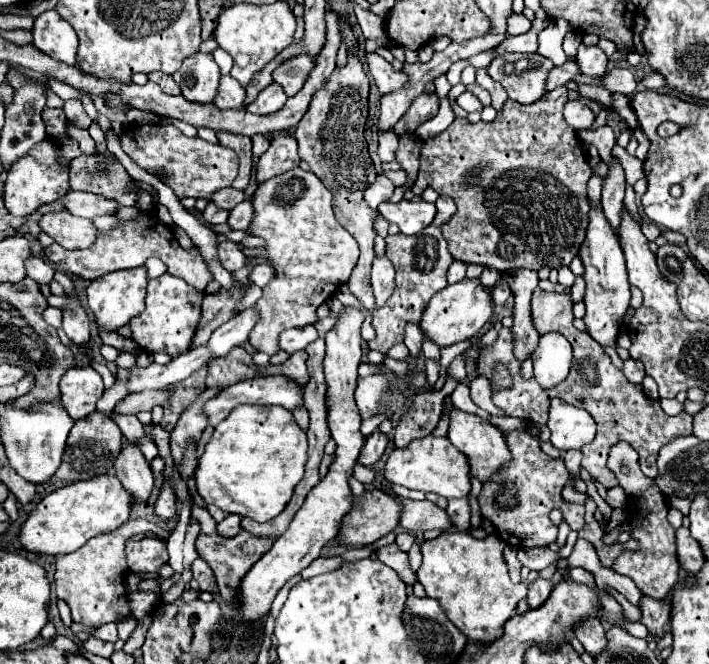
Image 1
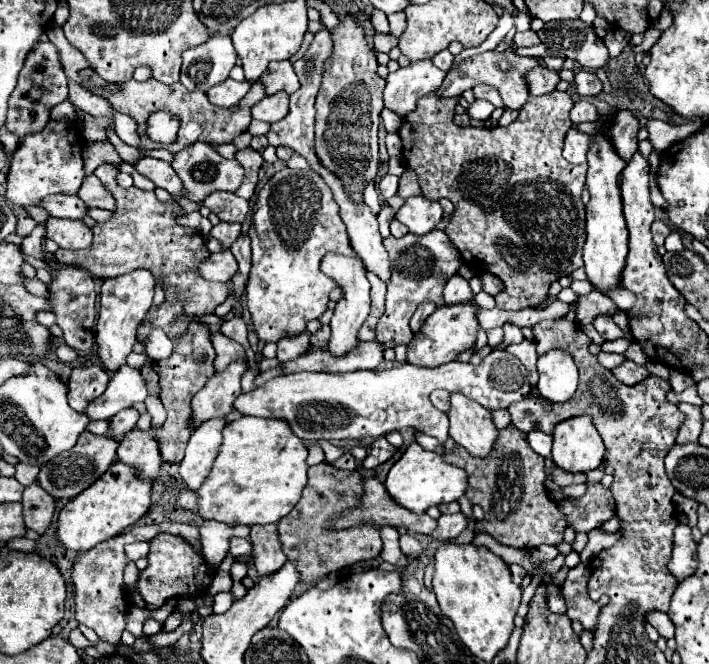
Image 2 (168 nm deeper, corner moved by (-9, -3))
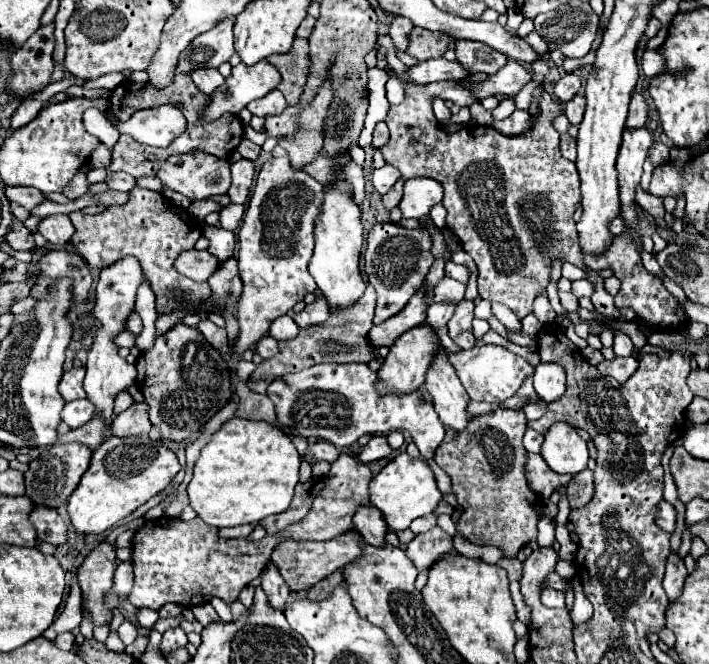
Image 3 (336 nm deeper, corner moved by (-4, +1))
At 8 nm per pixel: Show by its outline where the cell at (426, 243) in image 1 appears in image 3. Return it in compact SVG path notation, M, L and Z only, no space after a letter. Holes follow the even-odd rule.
M391 222L375 224L367 238L367 252L365 252L365 274L367 280L377 290L377 308L375 308L375 324L385 322L387 318L399 314L411 296L423 286L423 280L433 266L435 258L431 254L431 234L427 228L405 230Z

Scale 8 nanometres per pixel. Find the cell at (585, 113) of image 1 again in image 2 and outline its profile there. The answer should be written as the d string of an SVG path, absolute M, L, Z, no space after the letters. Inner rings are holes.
M580 100L574 104L574 108L570 110L570 120L574 124L580 124L580 122L596 122L598 120L598 112L594 108L592 102L588 100Z

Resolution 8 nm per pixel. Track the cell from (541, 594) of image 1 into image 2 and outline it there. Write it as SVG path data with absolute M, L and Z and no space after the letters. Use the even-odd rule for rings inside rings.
M548 584L548 608L550 608L550 612L556 612L556 614L566 612L564 596L560 592L560 586L556 586L556 584Z

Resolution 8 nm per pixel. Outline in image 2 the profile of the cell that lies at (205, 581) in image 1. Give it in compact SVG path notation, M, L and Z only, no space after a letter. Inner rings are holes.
M162 522L162 524L154 524L154 526L134 526L106 542L100 542L98 546L94 546L92 550L88 550L86 554L82 554L74 568L72 568L72 582L76 586L76 620L80 624L86 624L86 614L88 614L88 628L92 628L98 638L102 642L108 644L118 644L120 636L124 632L124 614L128 610L128 598L124 594L124 580L122 580L122 572L128 564L124 546L130 542L148 542L160 532L168 532L168 534L182 534L184 538L196 542L196 548L200 548L200 534L196 526L188 526L188 524L180 524L180 522Z

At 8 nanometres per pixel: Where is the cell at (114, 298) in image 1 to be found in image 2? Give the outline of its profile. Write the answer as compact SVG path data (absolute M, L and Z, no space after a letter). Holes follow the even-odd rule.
M136 270L128 272L116 278L106 278L100 290L100 310L98 320L94 328L94 338L98 346L98 358L104 364L106 372L116 372L116 368L122 368L126 364L126 356L132 352L132 346L136 344L136 330L140 322L144 320L146 312L150 310L152 298L154 298L156 282L150 276L148 270Z

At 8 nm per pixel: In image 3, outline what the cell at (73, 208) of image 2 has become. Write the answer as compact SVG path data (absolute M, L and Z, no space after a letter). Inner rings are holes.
M5 188L5 194L9 200L19 202L27 210L33 210L35 206L39 206L45 200L43 192L39 192L37 188Z

